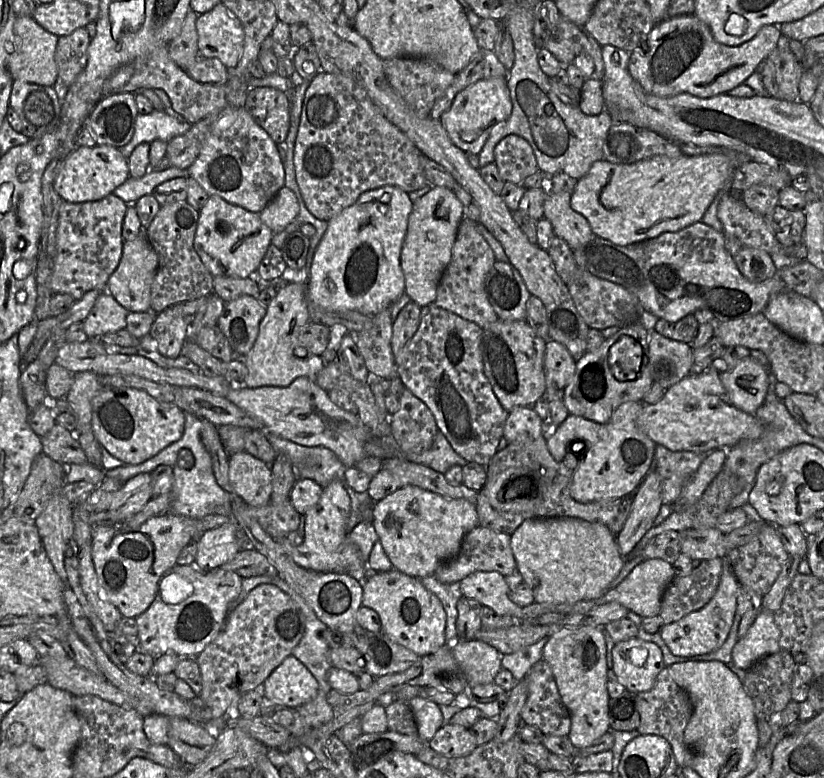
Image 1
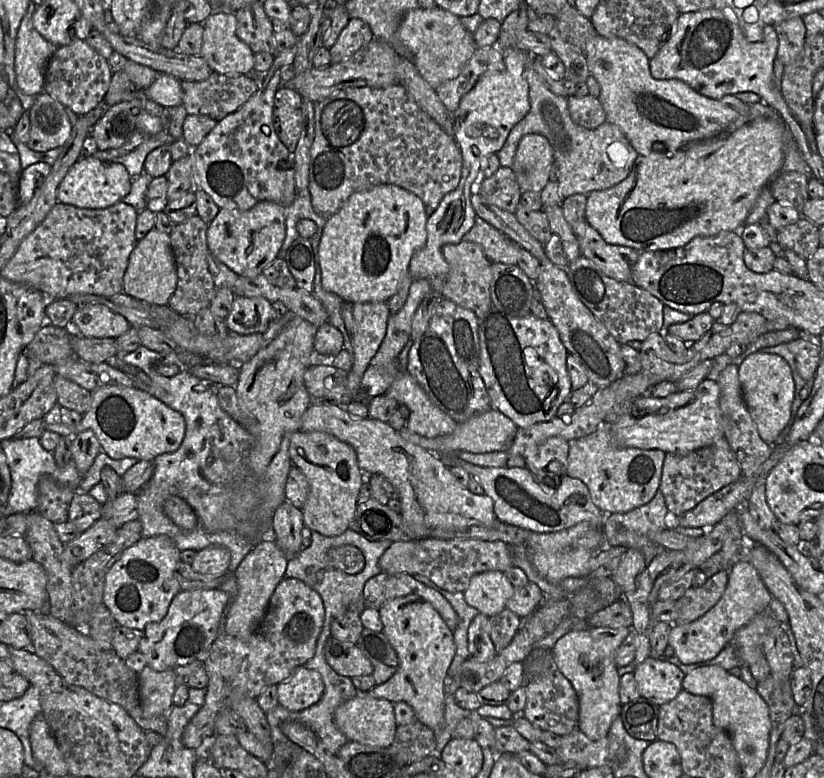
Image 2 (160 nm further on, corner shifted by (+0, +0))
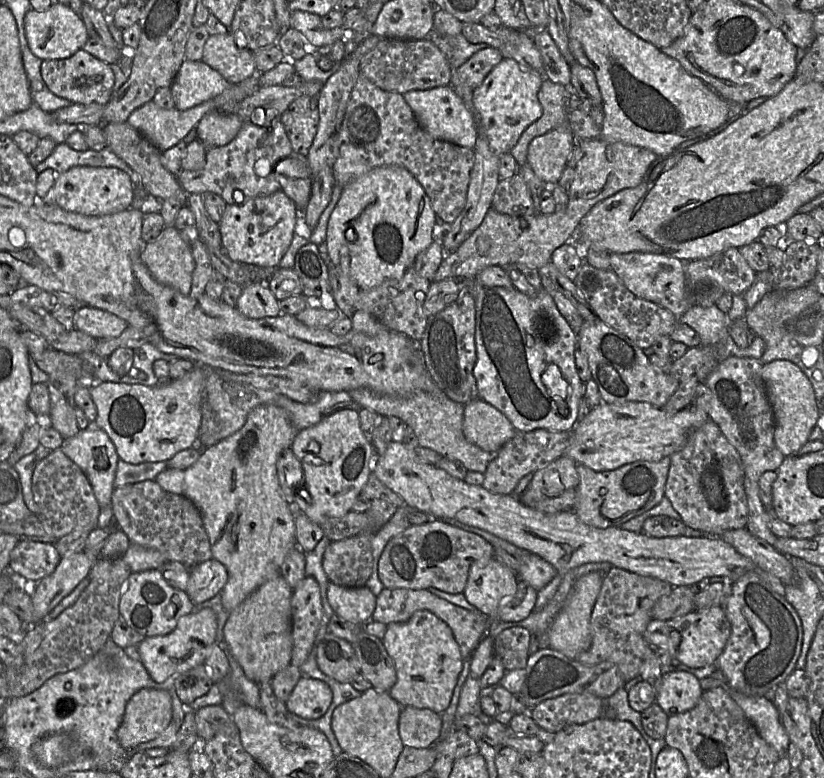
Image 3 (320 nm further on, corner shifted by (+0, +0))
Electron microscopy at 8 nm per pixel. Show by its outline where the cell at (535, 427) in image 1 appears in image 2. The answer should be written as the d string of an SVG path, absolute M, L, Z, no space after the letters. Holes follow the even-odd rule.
M550 437L539 445L528 445L523 459L526 468L541 483L545 477L566 475L569 443L561 437Z

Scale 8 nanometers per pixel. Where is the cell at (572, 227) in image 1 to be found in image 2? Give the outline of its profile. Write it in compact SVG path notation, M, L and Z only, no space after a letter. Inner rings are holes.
M590 224L582 236L576 236L581 255L592 261L605 275L622 282L631 282L631 267L639 251L609 244Z

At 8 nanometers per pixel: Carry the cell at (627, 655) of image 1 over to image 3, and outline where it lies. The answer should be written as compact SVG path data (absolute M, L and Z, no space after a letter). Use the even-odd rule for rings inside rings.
M661 665L663 675L655 693L655 703L668 715L680 714L696 706L703 693L700 679L693 674Z

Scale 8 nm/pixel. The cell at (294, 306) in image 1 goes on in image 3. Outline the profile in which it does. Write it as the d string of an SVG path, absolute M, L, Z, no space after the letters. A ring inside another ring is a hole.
M272 404L260 405L249 413L240 430L213 446L204 447L192 466L186 469L166 468L154 480L163 490L186 497L198 508L209 538L212 557L227 570L227 583L220 595L228 613L266 581L279 575L287 554L298 547L290 504L280 491L276 472L280 453L291 446L297 432L282 408Z

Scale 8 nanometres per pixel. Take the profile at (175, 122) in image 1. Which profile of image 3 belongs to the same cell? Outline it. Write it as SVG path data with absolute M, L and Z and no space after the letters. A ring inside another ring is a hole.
M63 142L57 145L49 157L35 167L35 170L40 173L46 169L52 169L57 175L60 175L76 166L116 167L129 175L135 187L141 187L139 174L108 147L100 151L90 149L76 151Z

